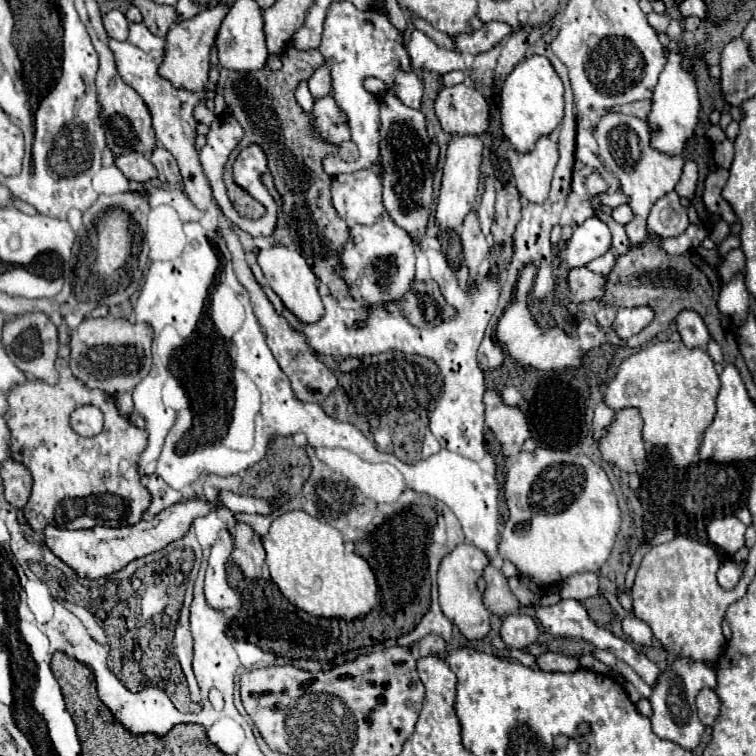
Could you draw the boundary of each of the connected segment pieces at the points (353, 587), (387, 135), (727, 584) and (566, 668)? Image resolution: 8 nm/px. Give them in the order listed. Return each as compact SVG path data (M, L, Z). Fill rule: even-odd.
M293 510L277 516L269 528L269 534L263 538L263 546L267 552L267 566L271 574L271 582L279 588L279 592L299 610L315 618L337 618L337 620L357 620L367 616L377 604L377 580L373 576L371 566L357 556L355 552L345 552L343 536L337 528L327 522L321 522L309 516L303 510Z
M387 92L381 98L381 156L377 164L383 168L383 204L395 224L405 228L417 242L425 236L427 222L433 214L433 174L439 156L439 148L435 142L429 140L425 124L427 122L421 110L405 106L393 92Z
M733 560L725 562L719 572L717 572L717 582L723 590L733 590L741 578L741 572L743 572L743 566L745 564L735 564Z
M545 652L537 658L537 666L543 672L575 672L579 670L579 660L573 656L565 656L565 654Z

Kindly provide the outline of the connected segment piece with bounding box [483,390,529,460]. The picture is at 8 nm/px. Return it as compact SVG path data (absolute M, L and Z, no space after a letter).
M487 390L483 396L485 404L485 424L495 434L495 440L501 444L501 454L507 460L513 460L523 442L529 438L527 418L519 408L503 404L501 396L495 390Z

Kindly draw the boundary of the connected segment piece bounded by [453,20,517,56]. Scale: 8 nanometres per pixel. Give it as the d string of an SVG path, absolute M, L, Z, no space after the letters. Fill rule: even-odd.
M499 20L491 22L491 24L483 24L483 28L479 28L473 34L459 34L455 36L455 44L459 48L461 54L471 54L477 56L481 52L491 50L493 46L501 44L507 36L511 36L517 28L511 28L511 24L503 24Z

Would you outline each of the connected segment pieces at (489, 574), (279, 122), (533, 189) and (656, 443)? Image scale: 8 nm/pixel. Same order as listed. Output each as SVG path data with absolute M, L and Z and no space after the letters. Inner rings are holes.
M491 564L485 568L485 592L483 592L483 604L493 616L505 616L505 614L517 614L519 602L511 594L507 578L501 574L499 568L493 568Z
M295 48L285 50L283 68L271 72L269 68L261 68L251 74L237 74L225 70L219 74L219 88L223 90L227 112L243 126L243 138L237 150L229 156L225 164L225 172L231 172L233 160L239 150L249 144L257 144L267 154L269 172L273 174L275 188L283 200L283 214L289 226L289 234L297 244L297 250L307 260L313 274L325 284L331 296L343 300L349 298L349 288L345 280L339 276L341 268L341 252L343 244L349 240L349 228L339 218L331 204L331 176L323 170L321 160L327 154L339 156L343 160L355 160L359 156L357 146L353 142L343 142L341 146L331 146L327 142L315 140L311 136L311 116L295 102L295 88L301 80L309 80L311 74L323 66L325 60L319 50L299 52Z
M551 136L539 138L529 154L517 154L513 148L507 150L507 162L521 198L535 204L547 200L557 158L557 142Z
M659 340L621 362L603 400L613 410L637 408L643 420L643 440L657 450L657 464L683 470L697 462L703 432L715 416L717 394L719 376L705 350L691 350L683 342Z

